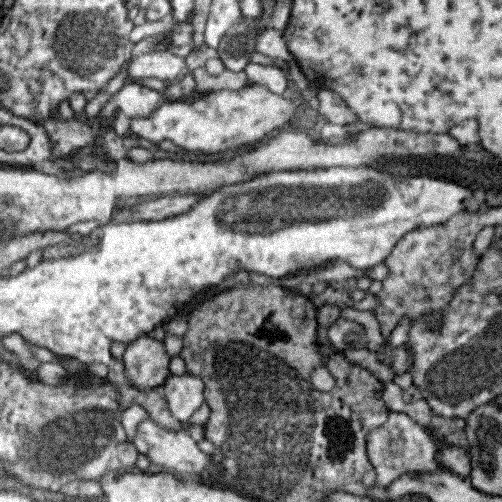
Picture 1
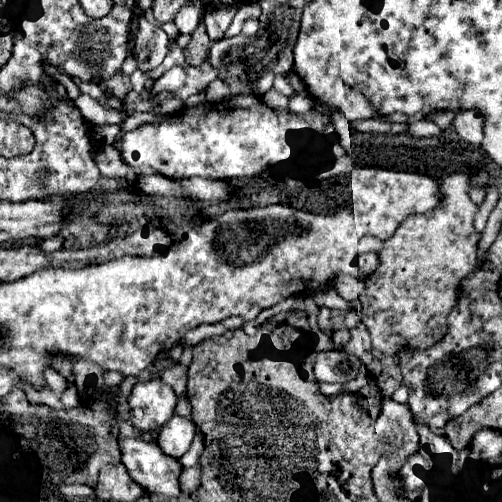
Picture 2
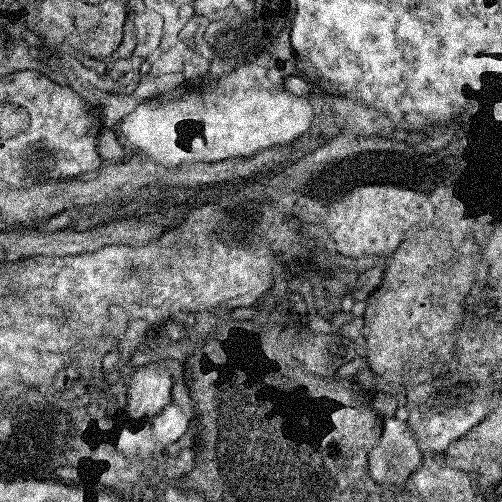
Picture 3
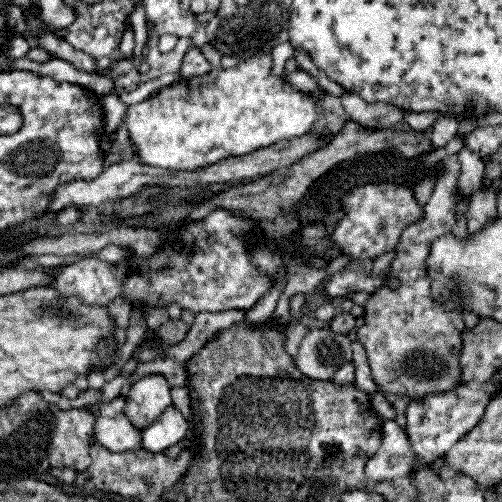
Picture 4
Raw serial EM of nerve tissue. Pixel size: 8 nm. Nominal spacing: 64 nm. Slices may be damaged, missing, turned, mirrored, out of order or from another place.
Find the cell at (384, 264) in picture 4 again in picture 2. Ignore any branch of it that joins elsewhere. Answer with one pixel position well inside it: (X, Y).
(366, 263)

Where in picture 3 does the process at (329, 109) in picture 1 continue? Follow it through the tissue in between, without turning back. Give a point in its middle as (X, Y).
(362, 122)

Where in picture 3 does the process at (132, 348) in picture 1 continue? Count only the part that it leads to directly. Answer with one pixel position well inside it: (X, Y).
(151, 390)

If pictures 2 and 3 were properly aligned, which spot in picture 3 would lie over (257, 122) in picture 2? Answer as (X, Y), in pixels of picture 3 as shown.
(254, 104)

